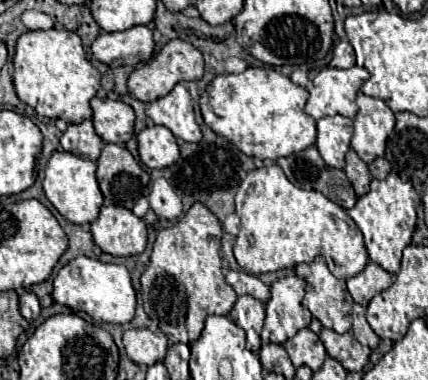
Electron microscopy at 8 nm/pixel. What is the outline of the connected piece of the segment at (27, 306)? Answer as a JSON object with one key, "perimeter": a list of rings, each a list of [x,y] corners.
{"perimeter":[[[25,292],[25,294],[21,296],[19,306],[21,306],[21,314],[23,314],[25,320],[35,320],[35,318],[39,318],[39,314],[41,314],[39,298],[37,298],[33,292]]]}

